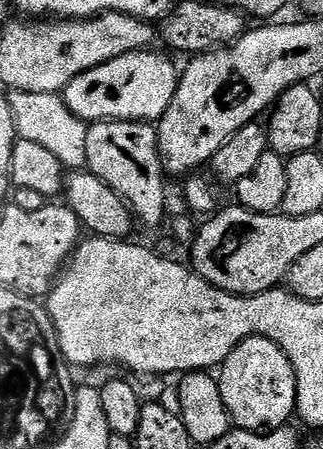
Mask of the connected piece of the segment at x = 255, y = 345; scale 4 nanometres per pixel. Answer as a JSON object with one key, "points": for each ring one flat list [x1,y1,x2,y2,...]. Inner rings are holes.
{"points":[[244,339,244,343,237,345,228,359,222,362,216,380,220,387,220,399,224,399,224,407,237,428,249,433,271,433,291,424,290,417,292,421,298,407,296,371,292,371,288,355,284,355,272,339]]}

